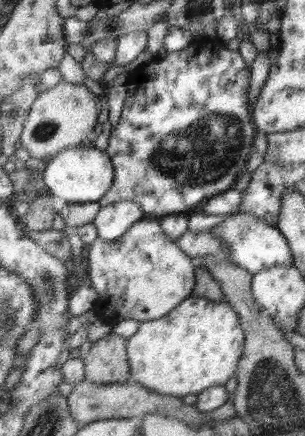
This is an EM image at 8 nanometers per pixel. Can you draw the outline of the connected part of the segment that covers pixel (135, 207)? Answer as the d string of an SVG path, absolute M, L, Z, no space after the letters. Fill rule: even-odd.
M121 201L100 207L98 214L92 221L96 225L98 237L113 241L123 235L137 220L144 219L145 215L139 204L133 201Z

